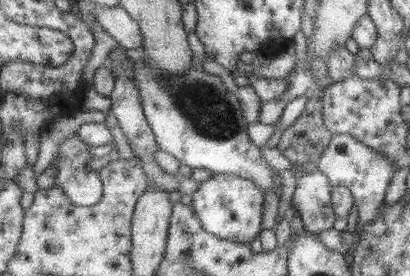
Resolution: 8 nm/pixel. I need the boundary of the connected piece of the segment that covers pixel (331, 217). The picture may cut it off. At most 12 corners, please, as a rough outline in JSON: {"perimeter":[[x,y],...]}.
{"perimeter":[[306,172],[292,205],[305,230],[317,234],[339,220],[331,179]]}

